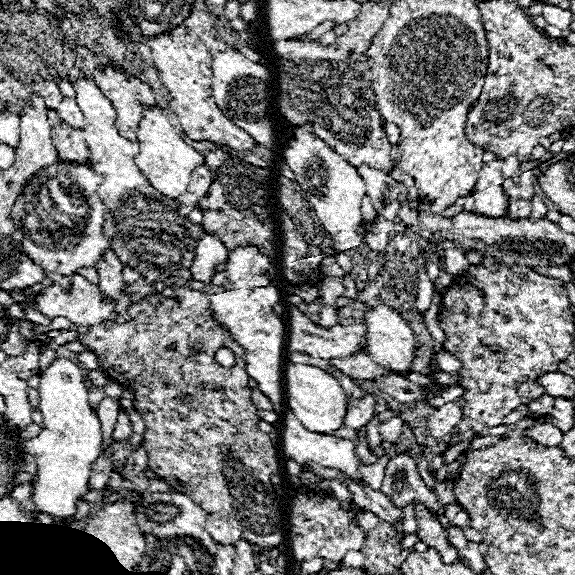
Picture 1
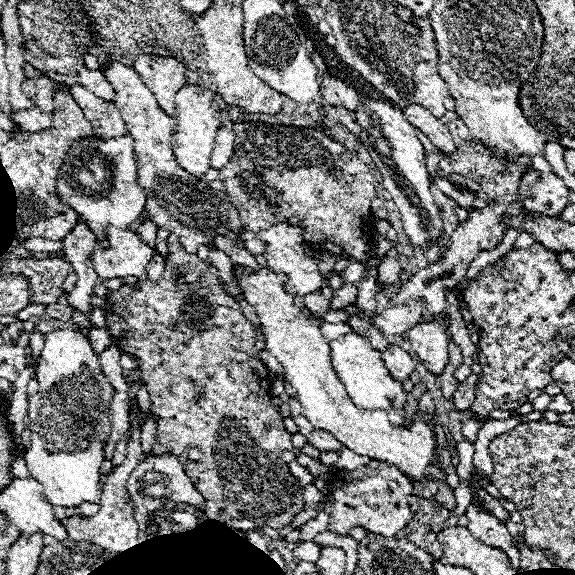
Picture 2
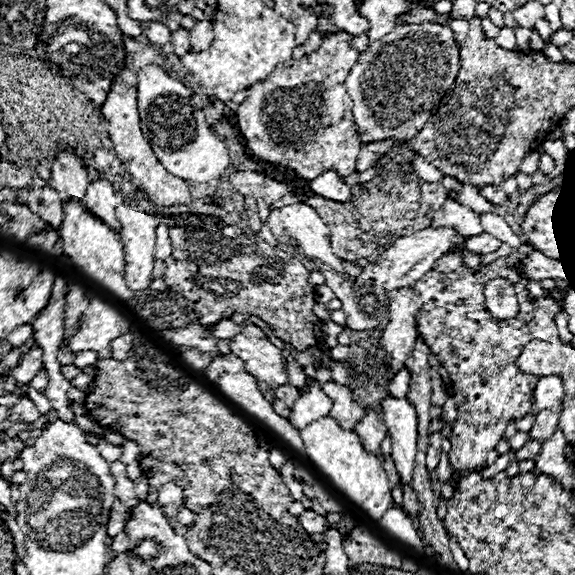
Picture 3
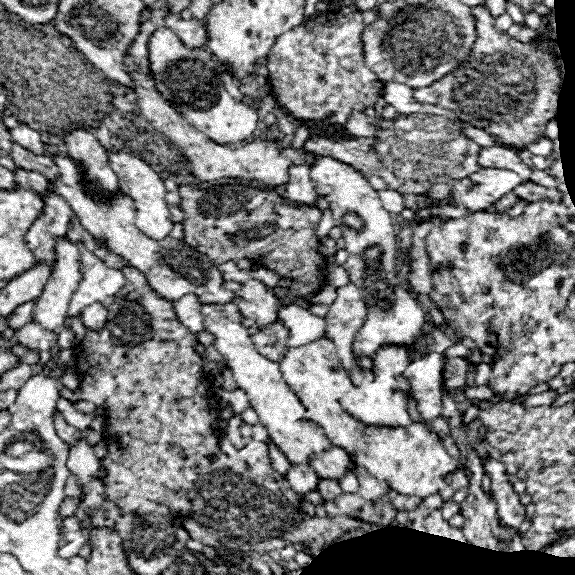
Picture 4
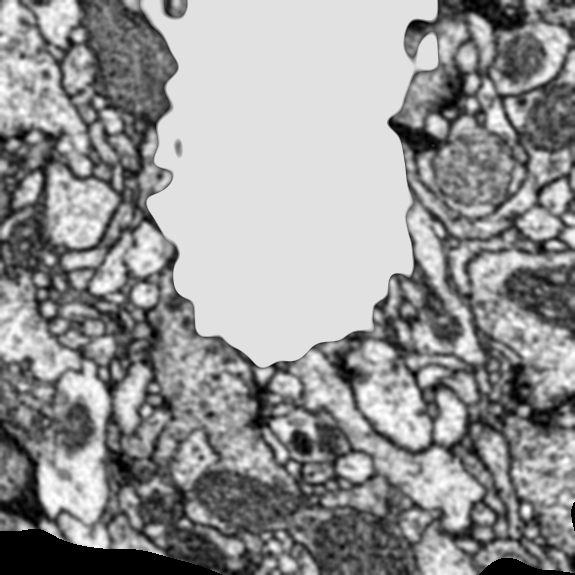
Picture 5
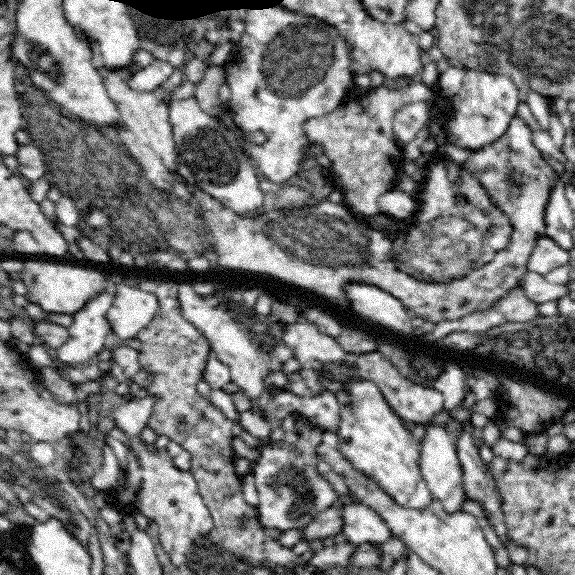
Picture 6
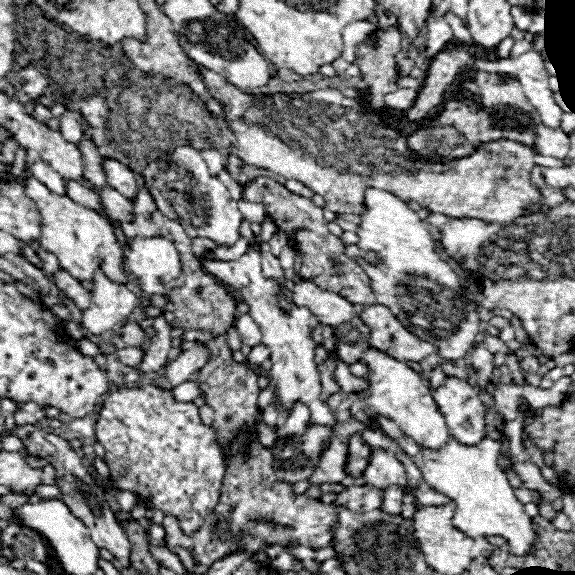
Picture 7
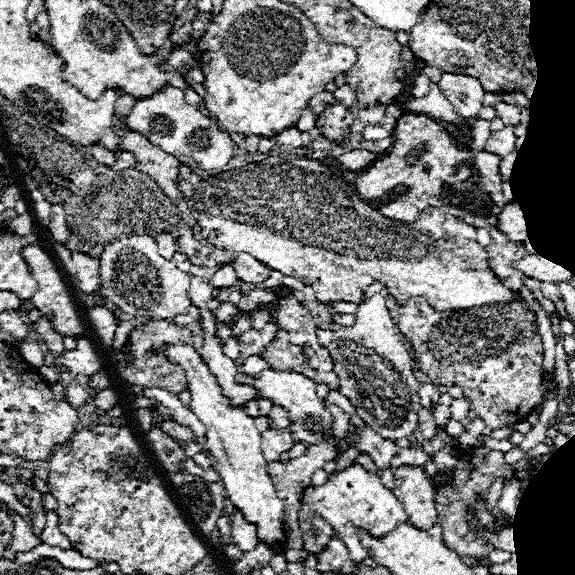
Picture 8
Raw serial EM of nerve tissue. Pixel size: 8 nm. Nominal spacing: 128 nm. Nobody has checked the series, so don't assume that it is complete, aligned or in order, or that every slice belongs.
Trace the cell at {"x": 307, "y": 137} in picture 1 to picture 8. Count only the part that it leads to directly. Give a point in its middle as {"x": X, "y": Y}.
{"x": 375, "y": 371}

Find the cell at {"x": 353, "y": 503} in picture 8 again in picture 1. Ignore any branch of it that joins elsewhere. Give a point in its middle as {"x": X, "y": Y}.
{"x": 316, "y": 398}

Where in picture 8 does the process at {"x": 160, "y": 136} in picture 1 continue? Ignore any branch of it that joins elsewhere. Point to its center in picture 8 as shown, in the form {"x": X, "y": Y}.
{"x": 131, "y": 272}

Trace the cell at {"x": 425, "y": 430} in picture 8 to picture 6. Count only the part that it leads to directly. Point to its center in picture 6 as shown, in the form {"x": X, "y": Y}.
{"x": 479, "y": 482}

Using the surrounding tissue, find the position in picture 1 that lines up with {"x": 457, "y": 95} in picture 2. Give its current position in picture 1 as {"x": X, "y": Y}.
{"x": 402, "y": 140}

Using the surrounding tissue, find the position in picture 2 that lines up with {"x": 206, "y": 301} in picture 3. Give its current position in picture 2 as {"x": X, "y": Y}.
{"x": 265, "y": 214}

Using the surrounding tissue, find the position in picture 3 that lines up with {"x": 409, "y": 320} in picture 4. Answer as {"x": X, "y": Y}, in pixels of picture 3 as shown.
{"x": 413, "y": 381}

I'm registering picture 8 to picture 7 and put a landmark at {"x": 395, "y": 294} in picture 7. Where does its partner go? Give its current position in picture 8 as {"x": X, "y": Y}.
{"x": 354, "y": 376}

